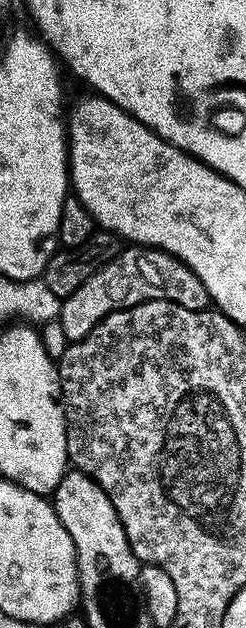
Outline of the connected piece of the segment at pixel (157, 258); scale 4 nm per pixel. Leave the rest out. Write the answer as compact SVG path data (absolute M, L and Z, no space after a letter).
M130 245L118 256L111 258L95 271L76 293L62 300L62 307L58 310L56 322L64 329L67 340L77 341L86 336L104 317L153 299L172 301L176 305L184 305L184 309L209 311L212 300L208 289L192 269L164 251L155 251Z

